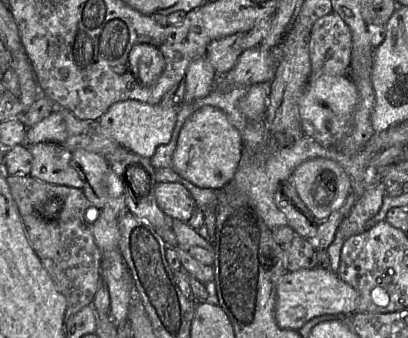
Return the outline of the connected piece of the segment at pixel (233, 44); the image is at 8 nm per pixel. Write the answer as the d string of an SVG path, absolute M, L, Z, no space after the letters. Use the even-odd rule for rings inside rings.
M236 33L210 42L206 58L212 65L216 76L222 77L235 65L242 53L245 33Z

